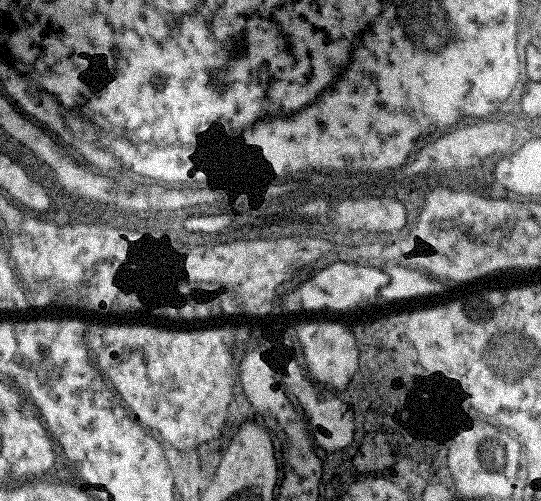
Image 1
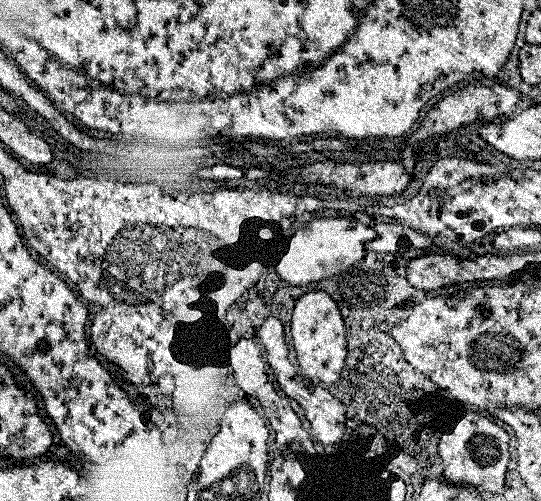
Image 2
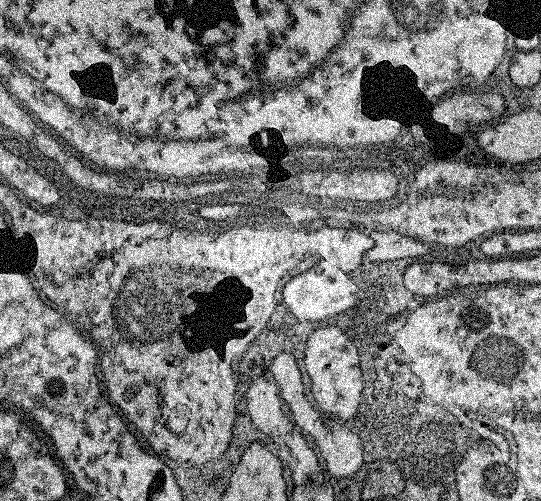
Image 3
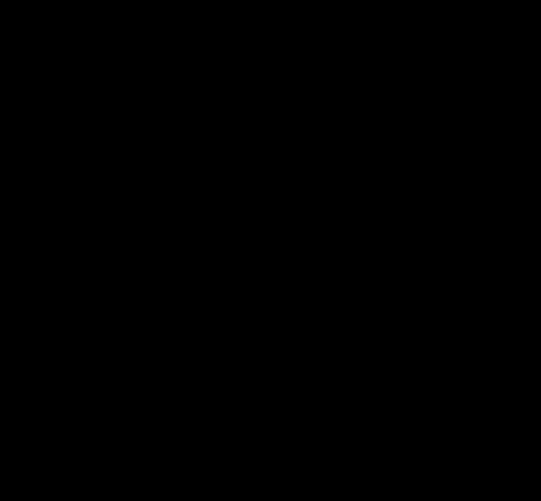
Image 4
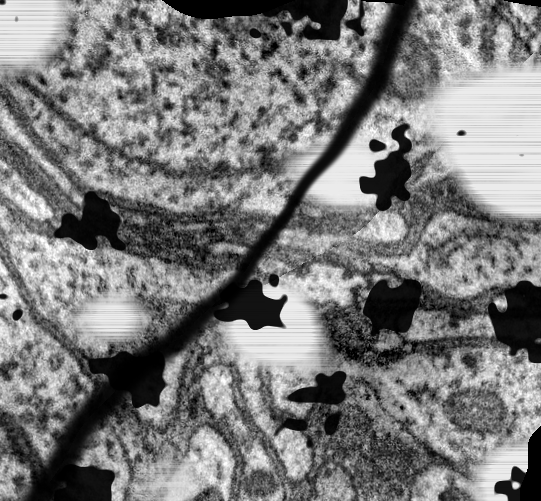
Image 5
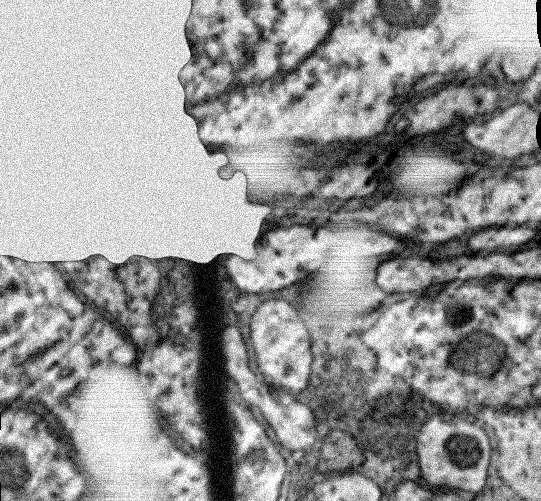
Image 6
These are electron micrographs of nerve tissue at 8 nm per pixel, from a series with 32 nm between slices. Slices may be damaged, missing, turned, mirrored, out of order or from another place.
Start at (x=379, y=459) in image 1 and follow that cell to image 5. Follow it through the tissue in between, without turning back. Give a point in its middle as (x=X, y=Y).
(x=334, y=488)

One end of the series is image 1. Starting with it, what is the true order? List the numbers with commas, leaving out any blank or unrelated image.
1, 3, 6, 2, 5

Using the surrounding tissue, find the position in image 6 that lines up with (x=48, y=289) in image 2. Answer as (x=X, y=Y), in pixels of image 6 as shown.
(x=98, y=330)

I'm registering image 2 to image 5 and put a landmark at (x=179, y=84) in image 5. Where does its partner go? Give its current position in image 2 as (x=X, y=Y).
(x=159, y=10)

